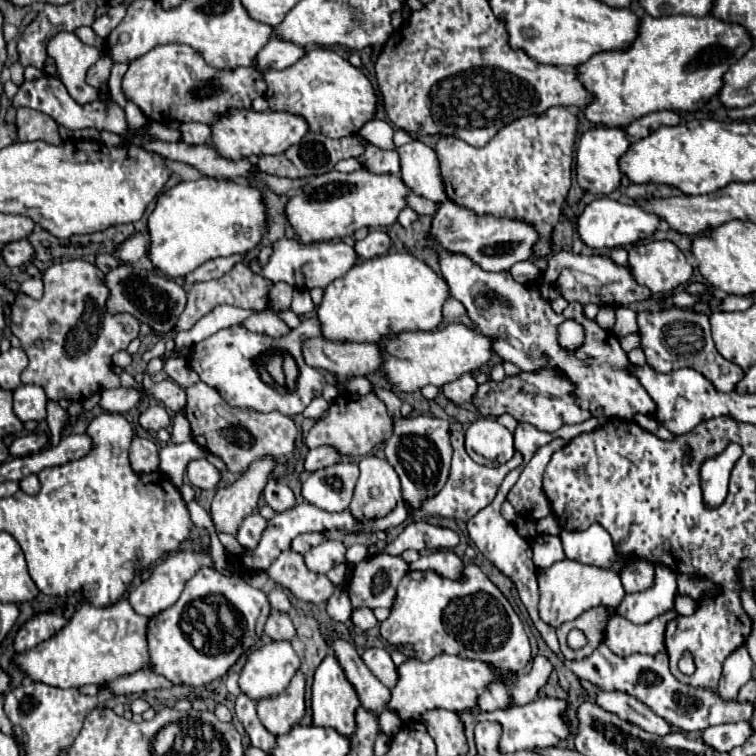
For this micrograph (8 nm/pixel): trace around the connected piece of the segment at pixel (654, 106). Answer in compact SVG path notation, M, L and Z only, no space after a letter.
M641 16L637 38L627 50L607 50L591 56L585 64L577 66L577 78L591 94L591 102L583 108L583 114L589 122L601 126L627 128L633 120L659 110L681 110L695 112L703 108L717 92L721 90L721 78L745 50L753 46L753 40L739 24L721 22L713 16Z

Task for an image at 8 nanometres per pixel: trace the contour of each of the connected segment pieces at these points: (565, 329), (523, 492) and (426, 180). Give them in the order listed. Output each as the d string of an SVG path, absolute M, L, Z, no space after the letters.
M563 322L559 326L561 346L573 350L573 346L581 346L581 338L583 338L583 330L581 330L581 326L577 326L577 322Z
M555 438L553 442L539 448L535 452L535 456L531 458L531 462L525 466L525 470L521 472L517 484L509 490L507 500L515 506L515 510L521 518L539 520L539 518L545 518L551 514L551 506L549 506L549 500L545 498L541 482L543 482L543 472L545 472L549 458L561 446L565 446L565 440Z
M421 140L395 148L401 160L401 180L405 186L433 202L445 202L445 188L439 172L437 154L433 148L425 146Z

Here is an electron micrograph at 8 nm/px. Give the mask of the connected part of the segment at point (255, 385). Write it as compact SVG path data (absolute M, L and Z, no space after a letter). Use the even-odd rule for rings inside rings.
M317 318L301 322L293 330L293 334L287 334L285 338L269 338L267 334L257 334L257 332L247 330L243 324L235 324L235 326L223 328L219 332L215 332L213 336L193 344L191 352L187 356L187 362L189 362L189 368L193 368L199 374L201 382L215 388L231 408L255 410L255 412L277 410L285 416L295 416L295 414L301 414L313 398L321 396L323 386L325 386L323 374L319 374L315 368L307 366L303 362L303 352L301 352L303 342L307 338L317 336L321 336L321 325ZM275 350L289 352L297 362L299 376L297 376L297 382L291 390L285 388L285 384L277 384L267 372L263 372L259 368L261 358L265 358L267 354L273 354Z

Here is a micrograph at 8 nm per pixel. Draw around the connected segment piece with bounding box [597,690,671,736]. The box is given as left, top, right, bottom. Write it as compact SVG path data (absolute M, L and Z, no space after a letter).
M601 690L597 694L597 704L603 710L617 714L621 720L627 720L645 732L651 732L657 736L667 736L671 732L671 726L663 718L653 714L645 704L637 702L633 696L625 692L603 692Z

